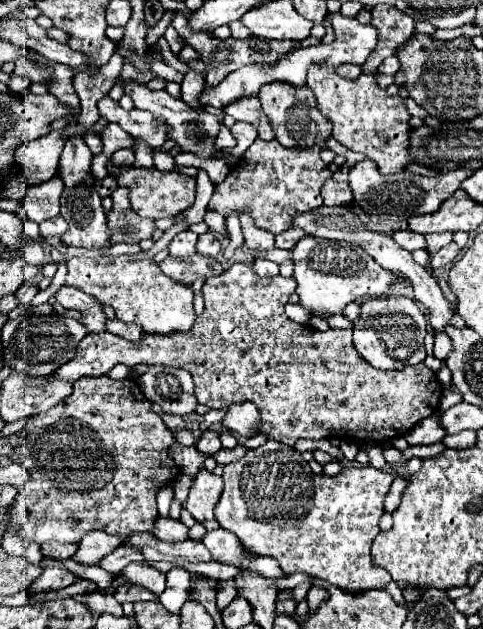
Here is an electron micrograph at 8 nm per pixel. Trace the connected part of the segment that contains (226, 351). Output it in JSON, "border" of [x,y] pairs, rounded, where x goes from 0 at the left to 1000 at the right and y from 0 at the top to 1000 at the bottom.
{"border":[[[480,420],[460,432],[460,439],[427,445],[418,461],[422,496],[406,502],[393,528],[369,528],[369,534],[302,534],[298,528],[286,547],[269,547],[269,541],[253,541],[224,525],[190,528],[170,541],[170,547],[161,547],[157,566],[99,601],[137,607],[157,607],[170,598],[203,601],[240,579],[261,579],[269,585],[286,579],[377,585],[398,595],[406,610],[406,636],[414,642],[427,642],[435,652],[460,652],[480,642],[522,639],[538,655],[534,690],[596,709],[609,709],[617,696],[704,696],[737,706],[791,709],[824,693],[845,690],[870,668],[886,665],[911,645],[915,610],[878,576],[828,588],[778,588],[774,582],[758,579],[749,566],[741,566],[725,525],[683,521],[675,528],[658,528],[638,515],[629,518],[596,509],[588,486],[600,467],[613,461],[609,442],[538,442],[518,420]]]}

